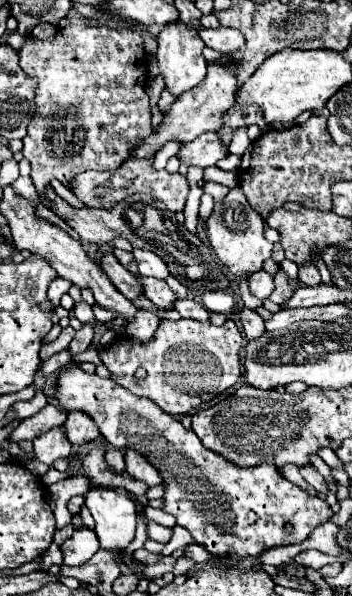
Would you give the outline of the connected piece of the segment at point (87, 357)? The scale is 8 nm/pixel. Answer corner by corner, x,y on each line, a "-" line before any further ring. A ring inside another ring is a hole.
89,348
85,352
78,354
77,356
73,357
71,362
74,363
83,363
83,362
91,362
95,365
100,365
101,359
99,357
99,354
95,348

